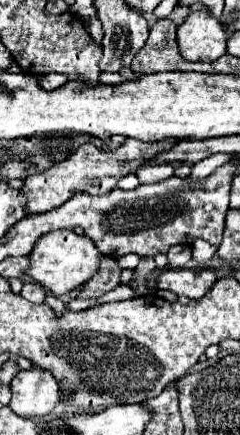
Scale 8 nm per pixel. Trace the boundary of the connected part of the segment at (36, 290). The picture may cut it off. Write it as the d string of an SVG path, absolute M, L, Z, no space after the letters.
M33 282L24 283L20 295L28 301L34 301L34 303L42 303L46 297L44 289L38 283Z

